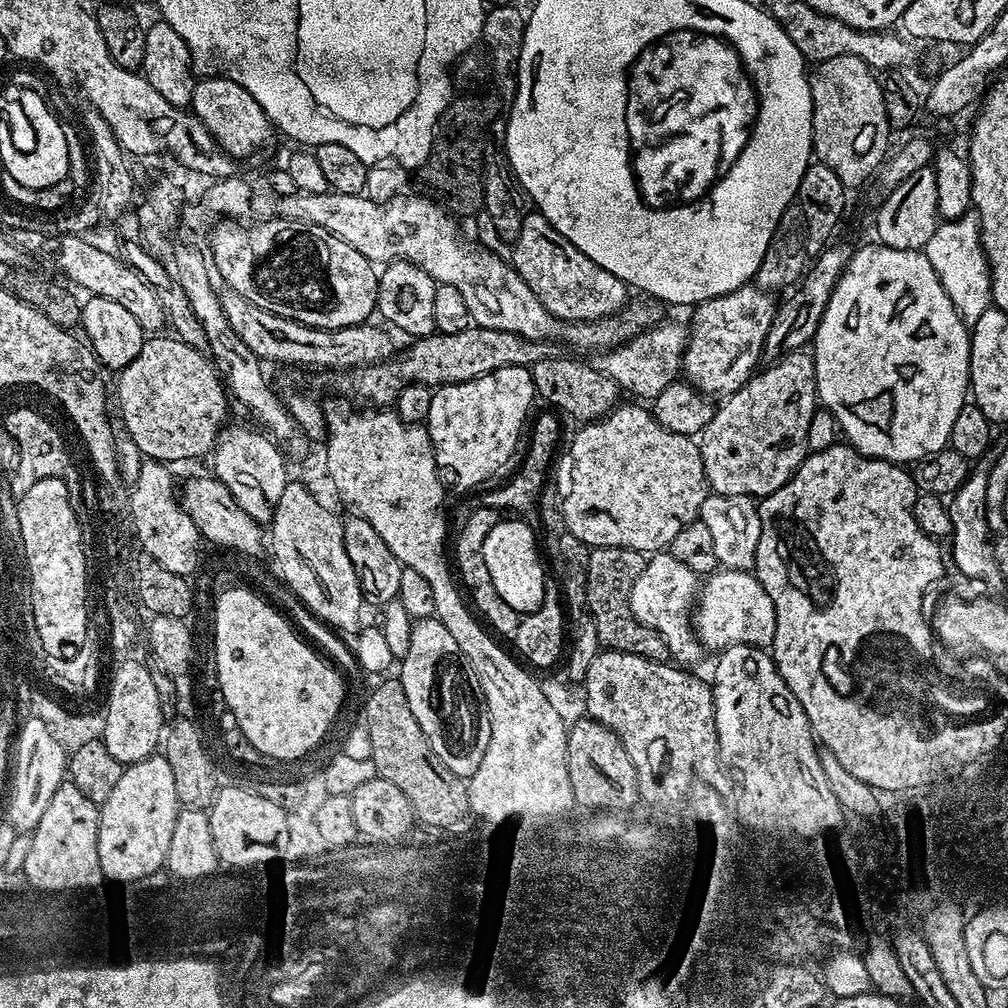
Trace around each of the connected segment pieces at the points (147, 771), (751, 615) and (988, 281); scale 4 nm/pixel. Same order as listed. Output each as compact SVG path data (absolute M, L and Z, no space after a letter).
M163 754L127 765L118 786L99 809L98 862L102 862L105 881L117 880L120 886L128 886L131 880L144 880L165 867L181 804L175 793L173 771Z
M725 568L711 573L699 585L698 595L694 601L695 608L696 612L691 613L691 618L696 636L705 649L723 650L729 648L731 644L751 644L757 648L767 649L771 645L776 625L774 602L770 602L770 594L766 594L766 590L762 590L762 586L751 571L739 572Z
M975 209L956 220L937 223L933 237L923 248L923 252L938 274L946 294L950 295L964 323L971 326L978 322L982 314L992 306L992 276L981 245L980 216Z

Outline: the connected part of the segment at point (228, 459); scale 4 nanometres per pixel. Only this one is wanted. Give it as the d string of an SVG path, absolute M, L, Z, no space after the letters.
M225 427L221 431L220 438L216 441L215 449L210 456L213 468L211 471L216 479L221 480L228 487L230 494L238 502L238 506L242 506L242 510L246 510L246 514L250 514L250 518L254 518L257 522L268 522L271 521L272 514L278 506L278 498L282 498L282 490L290 483L287 468L289 465L286 463L286 457L268 439L267 435L263 431L255 431L251 432L248 428Z

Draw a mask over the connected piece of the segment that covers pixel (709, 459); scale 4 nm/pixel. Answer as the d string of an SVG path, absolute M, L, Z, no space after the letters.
M807 351L787 352L781 356L779 360L769 363L768 368L761 367L751 378L746 381L742 387L736 392L731 392L729 396L723 397L719 401L718 407L713 411L710 422L706 422L706 426L701 430L698 437L700 445L700 453L702 454L702 466L704 467L704 477L708 480L708 487L718 494L746 494L753 498L763 498L774 494L774 490L778 490L793 476L798 470L798 466L804 461L808 455L807 446L807 430L810 427L810 420L814 417L818 409L818 397L816 395L816 361L811 355L807 356Z

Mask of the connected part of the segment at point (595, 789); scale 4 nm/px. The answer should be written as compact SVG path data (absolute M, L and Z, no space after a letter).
M583 719L568 728L568 773L576 804L584 808L602 808L600 810L631 809L632 803L637 803L640 800L640 791L634 774L634 766L630 762L630 754L626 754L626 746L613 732L606 726L602 726L597 720Z

